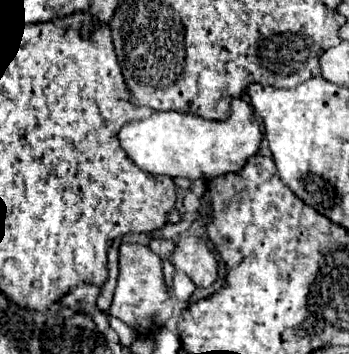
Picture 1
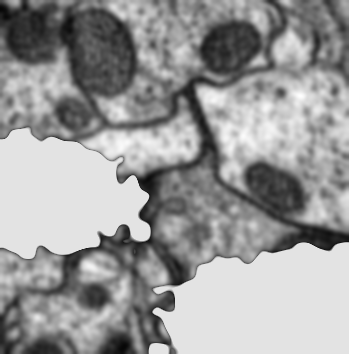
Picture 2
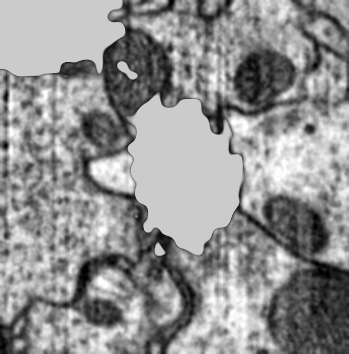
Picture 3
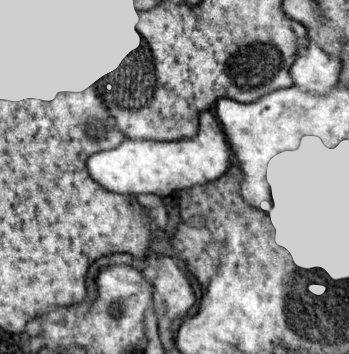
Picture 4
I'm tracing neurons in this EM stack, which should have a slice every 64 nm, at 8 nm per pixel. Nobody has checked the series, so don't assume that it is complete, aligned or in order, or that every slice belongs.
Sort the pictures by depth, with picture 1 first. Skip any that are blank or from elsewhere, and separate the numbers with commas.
1, 4, 2, 3

